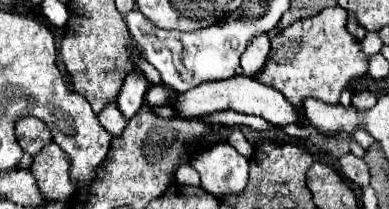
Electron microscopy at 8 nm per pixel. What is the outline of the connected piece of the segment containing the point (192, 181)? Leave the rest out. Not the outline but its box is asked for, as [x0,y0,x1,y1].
[175,163,201,187]

